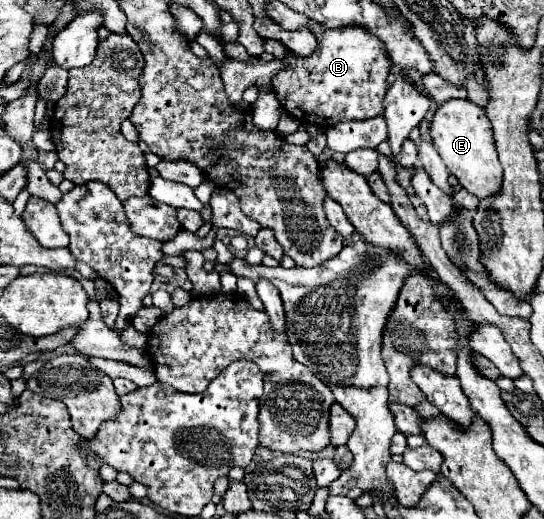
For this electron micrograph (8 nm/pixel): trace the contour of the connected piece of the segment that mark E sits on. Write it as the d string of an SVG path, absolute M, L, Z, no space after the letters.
M451 99L441 103L433 115L429 125L429 133L437 153L447 165L449 173L457 177L459 185L477 197L499 193L503 169L497 159L497 151L493 145L493 131L485 111L469 99Z

